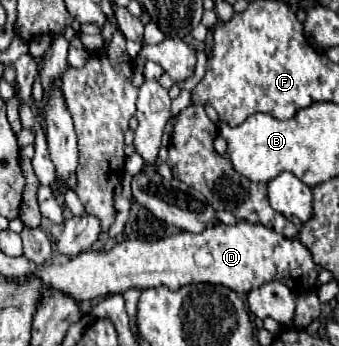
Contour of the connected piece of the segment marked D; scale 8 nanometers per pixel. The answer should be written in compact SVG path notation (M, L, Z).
M241 220L235 226L219 222L217 226L205 228L201 234L181 232L155 242L125 240L117 242L109 252L87 250L63 264L45 264L27 278L39 278L43 282L43 294L57 288L57 292L69 292L73 300L83 302L125 292L129 288L145 290L167 286L179 290L181 286L199 282L223 284L237 294L247 294L253 286L259 288L265 282L279 280L293 294L303 294L315 290L317 274L319 266L297 238L289 240L271 228Z

